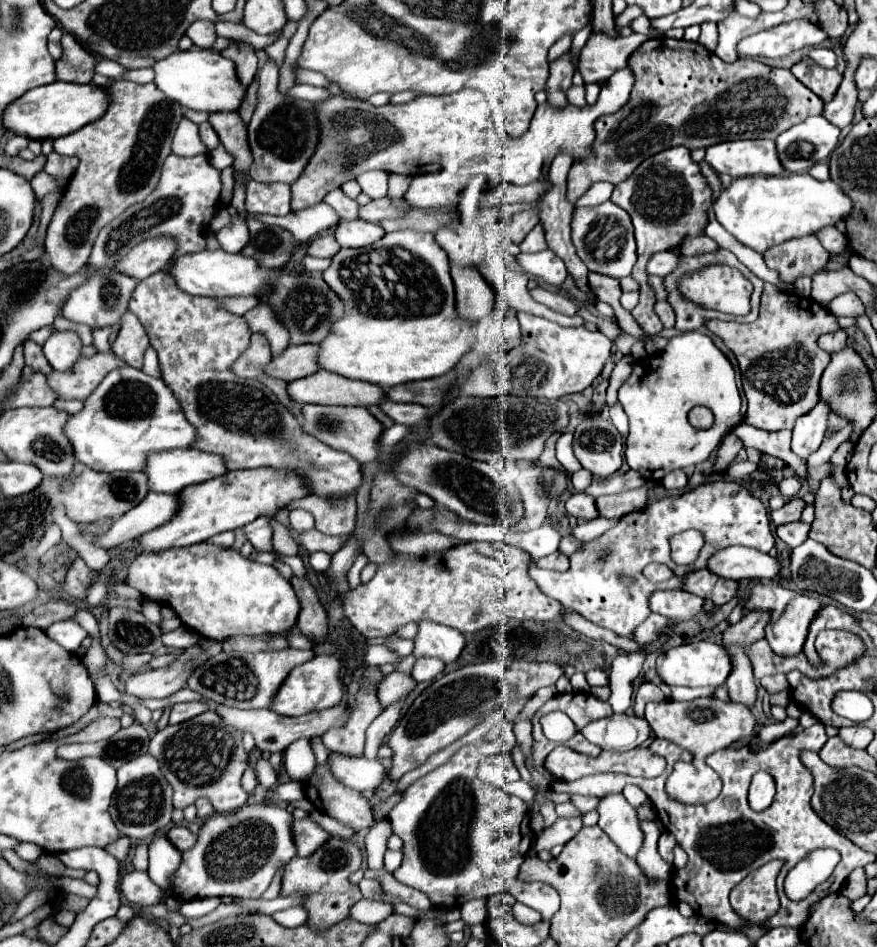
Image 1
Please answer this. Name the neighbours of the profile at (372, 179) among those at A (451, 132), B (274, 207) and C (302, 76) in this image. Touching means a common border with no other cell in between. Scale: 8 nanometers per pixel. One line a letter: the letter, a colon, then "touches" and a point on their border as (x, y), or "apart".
A: touches (371, 170)
B: apart
C: apart

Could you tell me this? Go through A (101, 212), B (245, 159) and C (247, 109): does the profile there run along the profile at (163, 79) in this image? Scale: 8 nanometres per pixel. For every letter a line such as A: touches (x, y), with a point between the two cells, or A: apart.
A: touches (167, 96)
B: touches (223, 111)
C: touches (244, 99)

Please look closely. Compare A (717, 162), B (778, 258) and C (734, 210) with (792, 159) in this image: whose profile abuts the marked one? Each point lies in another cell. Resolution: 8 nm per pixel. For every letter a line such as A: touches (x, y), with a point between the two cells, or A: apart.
A: touches (779, 157)
B: apart
C: touches (797, 172)

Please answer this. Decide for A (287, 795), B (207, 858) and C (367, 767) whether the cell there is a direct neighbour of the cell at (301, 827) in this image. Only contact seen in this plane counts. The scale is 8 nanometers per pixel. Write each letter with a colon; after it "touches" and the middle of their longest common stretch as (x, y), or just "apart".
A: apart
B: touches (292, 838)
C: apart

